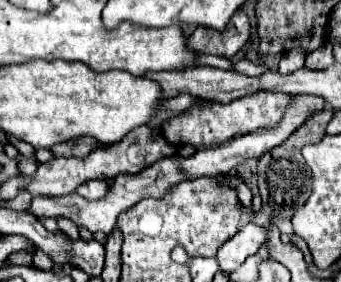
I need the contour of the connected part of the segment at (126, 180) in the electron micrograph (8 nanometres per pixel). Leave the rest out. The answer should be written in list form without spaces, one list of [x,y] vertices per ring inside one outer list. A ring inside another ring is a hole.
[[[293,95],[293,101],[283,117],[283,123],[279,127],[273,129],[259,129],[255,133],[231,139],[227,143],[223,143],[221,147],[215,149],[197,149],[195,155],[191,155],[189,159],[181,157],[181,155],[173,155],[167,159],[161,159],[153,165],[149,165],[147,169],[143,169],[141,173],[123,173],[117,175],[111,191],[105,199],[101,201],[85,201],[83,197],[77,197],[77,193],[69,193],[63,197],[33,197],[31,205],[29,205],[29,213],[35,213],[35,217],[69,217],[71,221],[75,221],[75,225],[87,227],[91,233],[111,233],[111,229],[115,227],[115,219],[119,213],[127,211],[129,207],[133,207],[137,201],[145,199],[145,197],[153,197],[153,199],[163,199],[171,187],[175,187],[181,181],[189,181],[189,179],[199,179],[199,177],[217,177],[217,175],[225,175],[231,173],[231,169],[235,169],[239,163],[243,163],[249,157],[261,157],[263,153],[271,151],[273,147],[281,145],[297,127],[301,127],[305,123],[305,119],[315,113],[321,111],[325,107],[325,99],[321,97],[311,97],[311,95]]]

